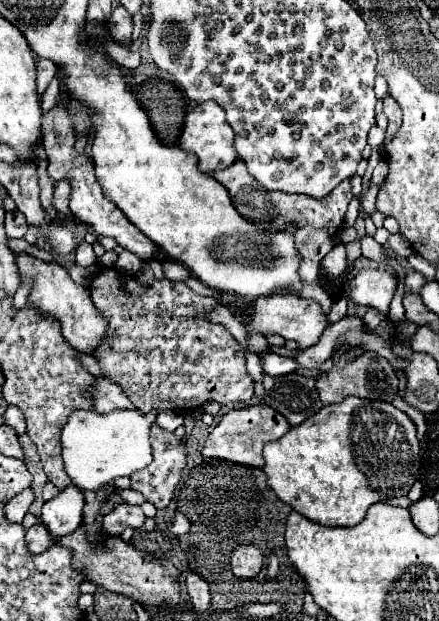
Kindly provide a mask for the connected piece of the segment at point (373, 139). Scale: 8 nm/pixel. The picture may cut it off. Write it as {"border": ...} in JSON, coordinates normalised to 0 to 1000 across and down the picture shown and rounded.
{"border":[[[870,182],[870,185],[856,188],[856,198],[852,198],[852,205],[843,208],[843,214],[838,214],[838,233],[843,233],[847,240],[856,240],[856,237],[866,237],[866,233],[875,230],[875,224],[879,224],[879,205],[884,205],[884,192],[879,192],[879,185]]]}

